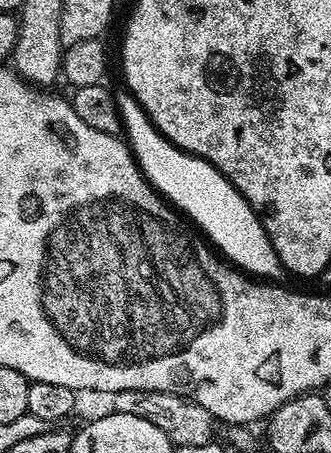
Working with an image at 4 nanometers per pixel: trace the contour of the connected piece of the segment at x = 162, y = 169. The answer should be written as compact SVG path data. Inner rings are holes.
M116 89L114 95L119 114L123 117L126 141L147 181L176 211L182 212L192 223L195 221L210 245L232 266L259 280L282 279L279 277L285 274L283 261L277 256L258 214L251 209L238 188L215 166L210 166L203 158L196 158L194 154L170 142L155 127L149 115L143 111L143 105L130 90Z

